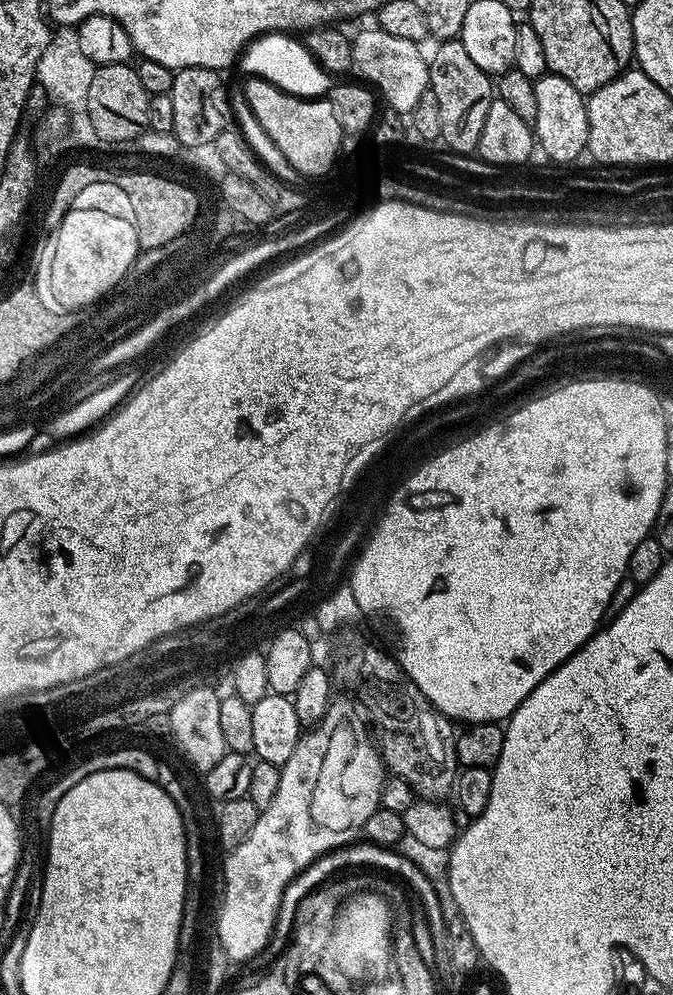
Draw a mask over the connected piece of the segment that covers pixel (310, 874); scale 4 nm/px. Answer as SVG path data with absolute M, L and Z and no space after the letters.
M353 842L336 848L332 852L328 852L322 858L318 858L310 866L306 866L306 870L299 872L286 886L286 890L282 894L282 902L278 906L278 918L276 919L274 930L272 931L272 939L268 941L267 951L269 953L273 952L273 954L279 954L287 947L291 938L297 909L298 906L301 905L301 897L303 897L305 893L316 889L323 889L325 887L323 884L326 883L335 872L340 872L343 868L365 868L368 872L376 872L375 874L383 874L385 877L391 877L393 880L399 881L413 897L416 897L418 890L414 890L414 886L410 886L412 882L410 882L406 876L418 878L418 869L421 865L417 863L417 861L412 861L410 857L403 856L403 854L398 851L400 850L397 850L395 847L384 847L369 842Z

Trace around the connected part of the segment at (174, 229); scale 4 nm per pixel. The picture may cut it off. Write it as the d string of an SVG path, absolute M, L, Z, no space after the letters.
M117 171L116 176L112 184L122 188L128 198L128 207L132 209L131 224L138 234L141 249L162 247L166 240L172 239L189 221L197 223L200 200L195 190L171 180L170 175L164 174L156 180L152 176L125 176Z

